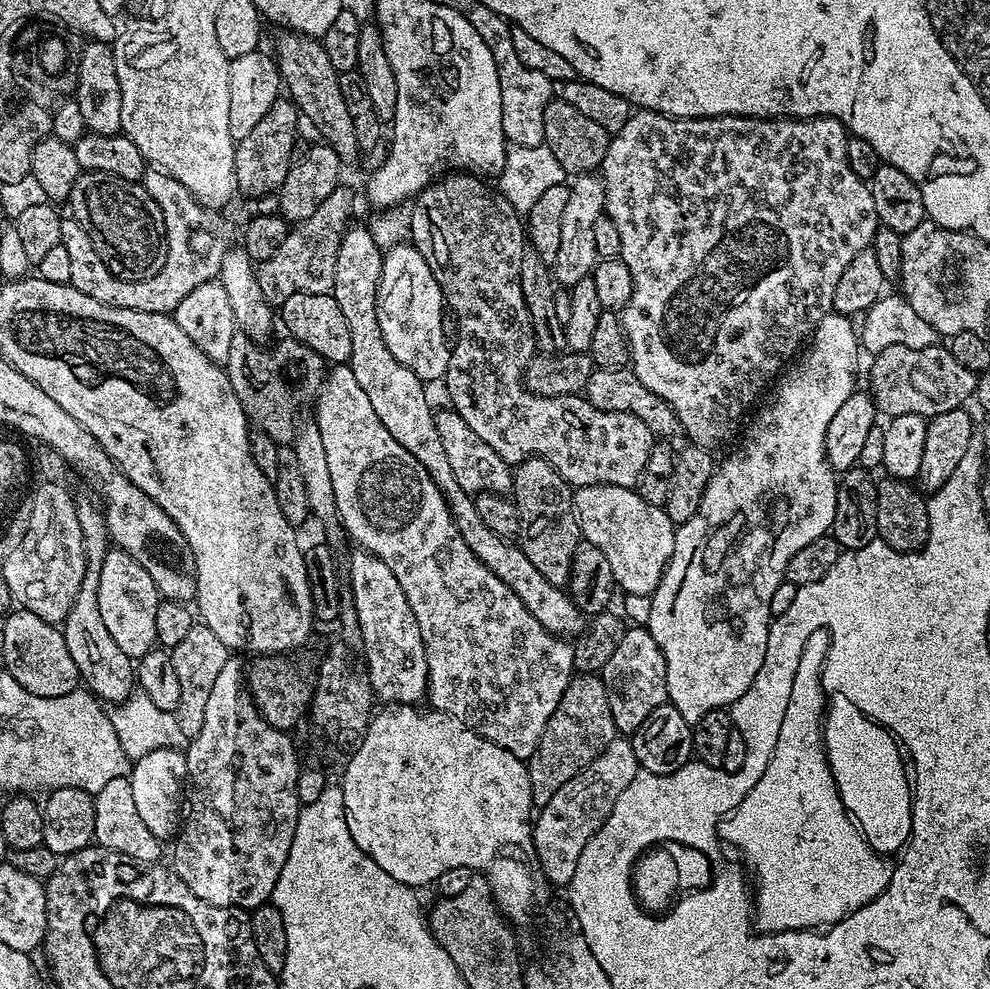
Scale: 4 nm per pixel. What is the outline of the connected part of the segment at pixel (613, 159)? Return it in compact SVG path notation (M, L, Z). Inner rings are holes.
M636 110L626 126L622 126L622 130L609 139L602 165L604 211L610 222L614 222L622 241L618 259L630 270L630 278L634 278L630 302L622 313L632 355L630 367L646 390L654 390L654 394L658 394L658 398L662 398L662 402L669 404L674 414L678 414L683 435L688 435L693 445L712 450L715 444L724 444L736 431L741 431L750 409L761 399L760 391L764 387L767 389L781 375L785 365L801 351L802 345L816 331L818 322L822 322L824 315L832 311L834 290L838 286L838 278L842 278L842 270L846 270L851 260L871 245L878 227L874 198L871 187L858 178L858 174L850 170L850 162L846 162L849 135L841 120L829 116L814 116L811 120L699 116L687 120L681 116Z

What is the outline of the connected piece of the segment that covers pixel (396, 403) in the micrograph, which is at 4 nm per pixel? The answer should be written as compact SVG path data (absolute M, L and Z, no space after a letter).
M368 226L349 227L342 238L342 246L338 246L338 262L334 262L334 286L330 295L338 302L338 310L342 310L346 322L350 326L352 353L348 359L354 370L354 378L358 378L358 386L366 390L366 398L370 398L370 406L374 406L374 414L378 414L382 426L394 434L394 442L406 446L418 462L434 478L440 488L444 501L448 503L450 514L458 526L458 534L470 550L491 572L518 598L522 598L522 606L542 622L547 632L561 638L575 638L584 631L586 617L578 610L564 588L554 586L545 576L531 564L530 558L521 550L519 543L506 537L500 537L482 522L481 515L475 509L473 497L462 486L458 486L458 478L454 478L454 470L450 467L450 458L446 458L446 449L442 447L442 438L438 434L436 412L424 393L425 381L420 380L414 370L402 366L394 354L386 346L386 338L382 338L382 326L378 326L378 282L382 278L384 252L371 237Z

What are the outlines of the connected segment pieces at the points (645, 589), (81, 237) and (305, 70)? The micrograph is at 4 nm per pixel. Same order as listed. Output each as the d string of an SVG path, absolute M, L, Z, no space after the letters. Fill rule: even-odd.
M588 484L576 488L573 493L576 518L579 522L580 533L594 546L598 546L609 561L617 587L625 594L650 596L661 581L661 574L668 565L674 552L676 525L664 508L653 506L646 502L633 487L618 487L613 484Z
M148 170L144 173L143 186L158 202L158 206L164 210L164 225L166 226L166 262L154 278L142 278L141 280L123 280L118 278L98 258L94 246L90 242L90 234L82 230L82 226L74 219L61 219L62 234L60 244L66 246L72 265L70 284L77 288L86 298L94 298L94 302L102 302L106 306L114 306L122 310L138 310L139 312L153 312L171 314L190 294L190 290L197 289L204 282L217 279L222 266L222 258L233 247L232 228L220 217L219 211L205 208L170 174L159 170Z
M280 30L277 33L274 59L276 67L280 69L280 78L287 95L299 108L301 117L307 123L309 120L320 131L319 139L332 147L341 162L345 165L354 163L356 155L361 155L362 149L354 138L354 122L350 122L350 110L346 110L346 98L342 98L340 73L334 70L334 66L330 66L330 58L326 58L323 43L315 36L303 36L300 32Z

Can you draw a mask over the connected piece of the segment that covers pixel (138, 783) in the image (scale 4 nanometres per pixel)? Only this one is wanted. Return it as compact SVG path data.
M179 748L154 750L151 754L146 754L133 763L130 781L134 790L134 803L138 806L138 814L142 818L142 823L149 828L150 834L157 836L161 842L171 841L182 827L180 795L183 792L185 795L184 779L187 774L188 757Z

